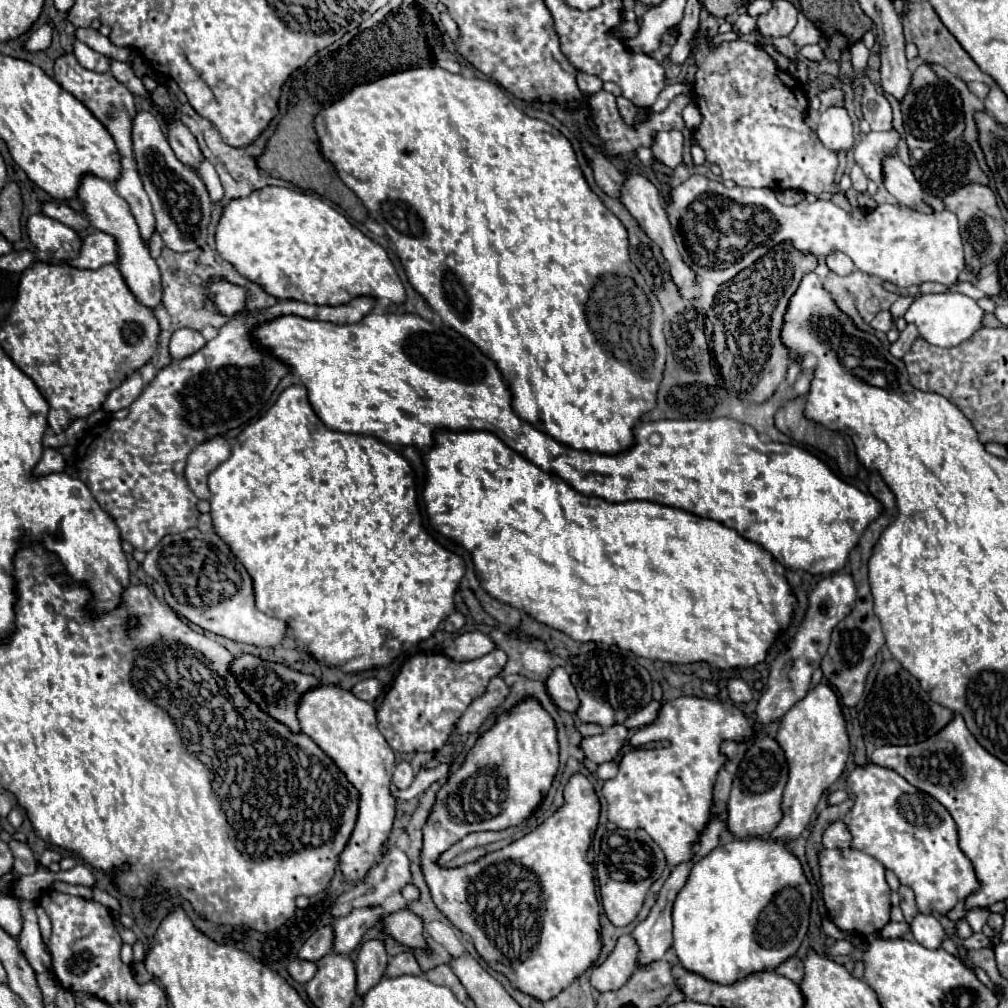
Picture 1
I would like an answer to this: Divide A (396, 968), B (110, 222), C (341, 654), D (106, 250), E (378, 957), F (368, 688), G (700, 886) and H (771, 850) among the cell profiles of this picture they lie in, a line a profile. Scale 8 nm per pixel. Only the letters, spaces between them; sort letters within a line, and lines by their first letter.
A
B
C
D
E
F
G H

